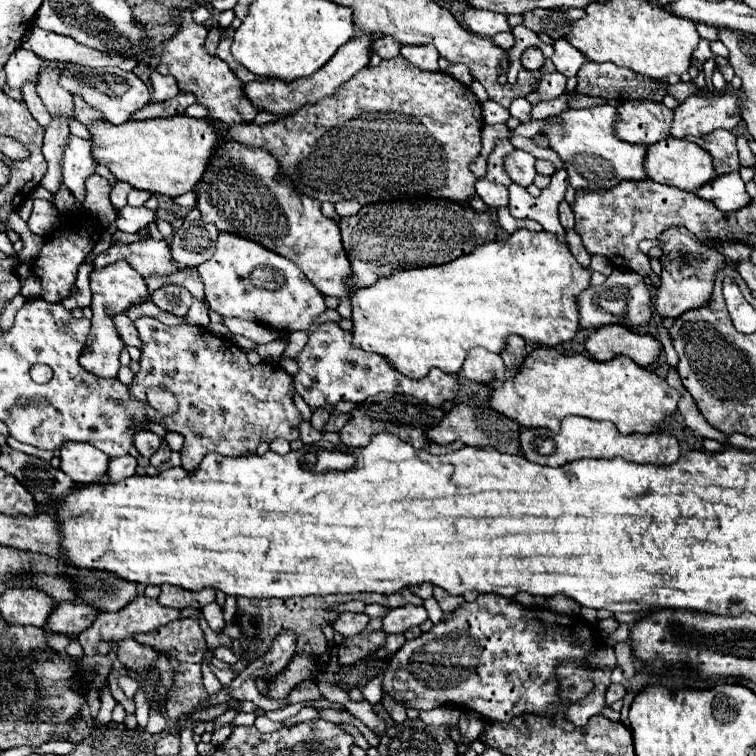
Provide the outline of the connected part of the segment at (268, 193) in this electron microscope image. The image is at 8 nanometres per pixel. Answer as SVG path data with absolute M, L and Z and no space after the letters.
M226 144L226 150L218 152L214 156L212 164L208 166L208 172L204 174L204 180L200 180L200 184L196 186L198 208L200 208L200 214L202 214L202 220L216 224L216 228L222 230L222 232L236 232L240 236L248 236L250 240L256 240L256 242L264 244L266 248L276 250L278 254L286 256L288 260L292 260L294 264L300 266L304 276L324 296L342 298L340 306L338 306L338 312L340 312L342 318L350 318L352 316L350 298L352 298L356 288L346 284L346 280L352 276L352 266L350 266L350 260L348 260L348 256L344 252L344 246L342 246L338 222L328 220L320 212L318 200L302 196L288 182L278 180L278 176L280 176L280 166L266 150L254 150L254 148L246 148L246 146L240 146L240 144Z

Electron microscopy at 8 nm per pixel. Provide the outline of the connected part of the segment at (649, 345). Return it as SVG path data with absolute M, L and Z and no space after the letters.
M602 326L584 344L594 360L612 360L614 356L628 356L640 366L650 366L660 356L660 342L650 334L638 334L624 326Z

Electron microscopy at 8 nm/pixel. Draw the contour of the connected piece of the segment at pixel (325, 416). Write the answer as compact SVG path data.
M320 408L320 410L314 410L314 414L312 414L312 418L310 418L310 424L312 424L316 430L322 430L326 420L330 420L330 412L328 412L326 408Z

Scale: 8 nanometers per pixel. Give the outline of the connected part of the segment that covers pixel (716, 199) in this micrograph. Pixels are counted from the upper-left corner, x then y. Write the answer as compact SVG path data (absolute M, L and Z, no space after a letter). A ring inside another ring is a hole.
M730 172L724 176L718 176L712 180L712 184L704 184L700 192L696 192L700 198L716 204L722 212L732 212L738 208L744 208L752 198L746 192L744 180L738 172Z

